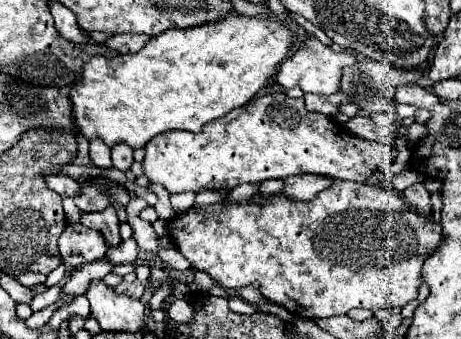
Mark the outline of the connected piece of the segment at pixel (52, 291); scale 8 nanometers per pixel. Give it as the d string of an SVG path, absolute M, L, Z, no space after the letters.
M70 274L68 276L64 276L64 280L60 280L56 286L52 286L52 288L48 288L44 294L38 294L38 296L34 296L34 300L30 302L30 308L32 308L32 312L38 312L38 310L42 310L42 308L46 308L46 306L50 306L56 298L58 298L58 294L60 294L60 290L62 290L62 286L66 284L66 280L70 278Z

